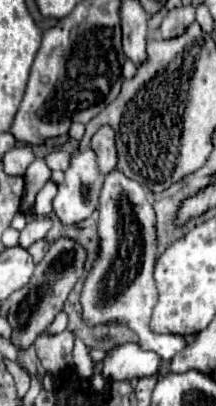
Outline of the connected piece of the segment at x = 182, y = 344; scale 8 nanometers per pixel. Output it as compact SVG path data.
M112 170L104 178L104 186L100 192L98 234L102 254L88 274L80 296L84 320L88 324L104 324L114 320L122 322L138 334L138 344L144 350L152 350L164 362L170 362L174 354L186 348L186 340L182 336L158 336L148 328L148 318L156 304L156 288L152 278L156 262L154 210L148 204L146 190L136 180L124 176L124 172L120 170Z

